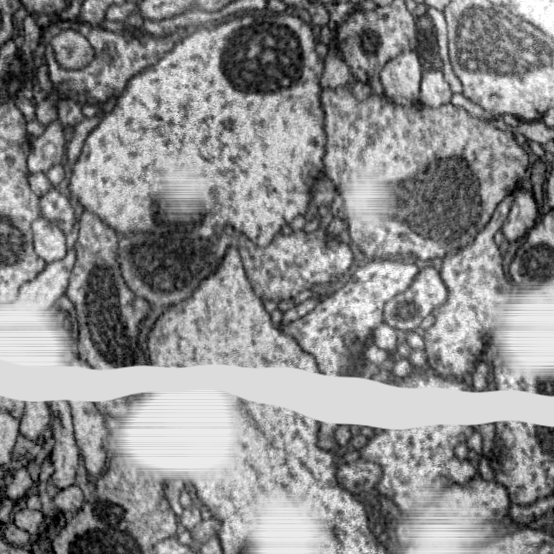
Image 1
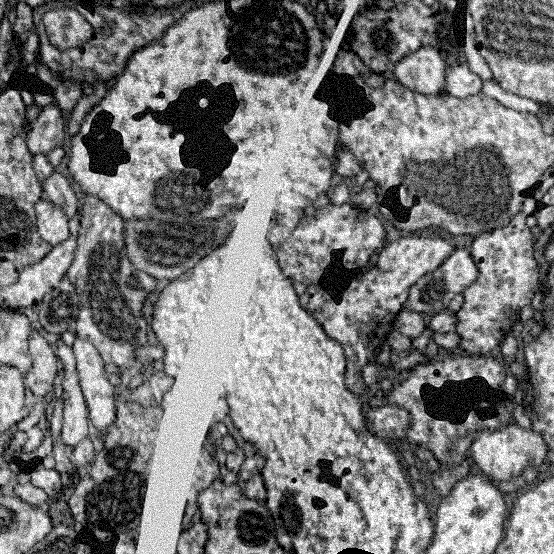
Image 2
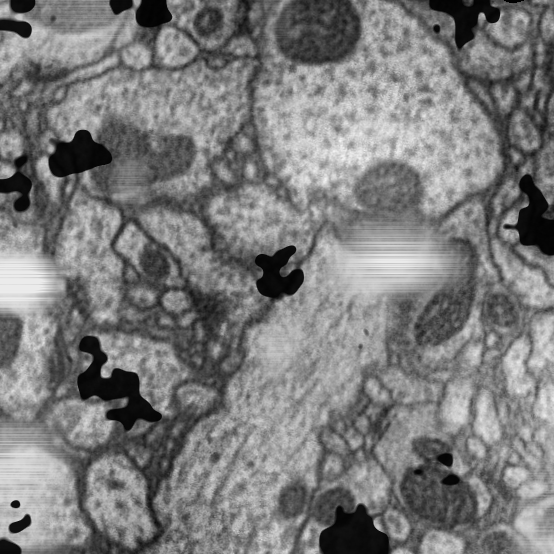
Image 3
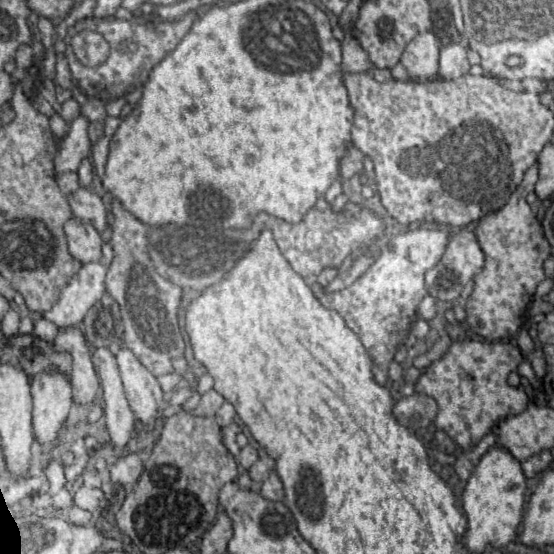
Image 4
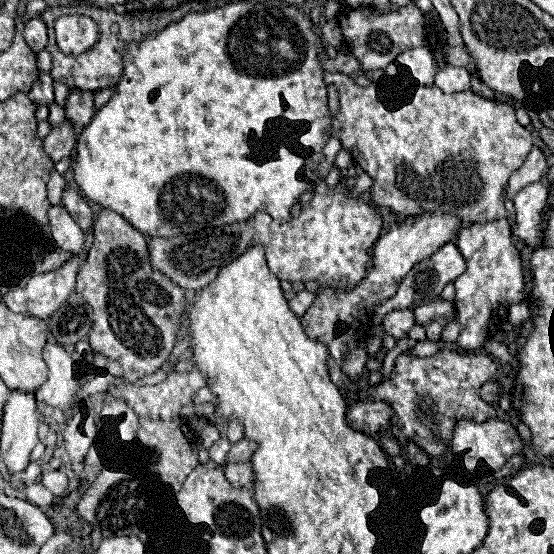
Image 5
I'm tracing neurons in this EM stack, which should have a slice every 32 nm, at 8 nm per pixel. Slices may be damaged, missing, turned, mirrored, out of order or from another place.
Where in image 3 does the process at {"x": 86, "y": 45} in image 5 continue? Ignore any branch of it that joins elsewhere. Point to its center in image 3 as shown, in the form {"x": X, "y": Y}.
{"x": 508, "y": 28}

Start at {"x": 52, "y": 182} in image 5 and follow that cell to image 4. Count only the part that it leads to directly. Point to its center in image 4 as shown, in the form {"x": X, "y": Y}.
{"x": 69, "y": 183}

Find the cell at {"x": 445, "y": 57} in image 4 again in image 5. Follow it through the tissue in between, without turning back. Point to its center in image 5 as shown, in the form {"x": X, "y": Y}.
{"x": 453, "y": 79}

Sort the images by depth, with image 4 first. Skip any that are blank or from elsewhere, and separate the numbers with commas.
4, 1, 2, 3, 5

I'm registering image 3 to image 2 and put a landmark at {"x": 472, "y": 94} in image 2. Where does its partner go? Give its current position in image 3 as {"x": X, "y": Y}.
{"x": 130, "y": 66}

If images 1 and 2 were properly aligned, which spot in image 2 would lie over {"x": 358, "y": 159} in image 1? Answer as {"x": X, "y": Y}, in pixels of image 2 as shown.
{"x": 380, "y": 137}

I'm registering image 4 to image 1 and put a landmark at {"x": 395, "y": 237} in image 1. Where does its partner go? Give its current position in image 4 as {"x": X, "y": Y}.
{"x": 429, "y": 198}

